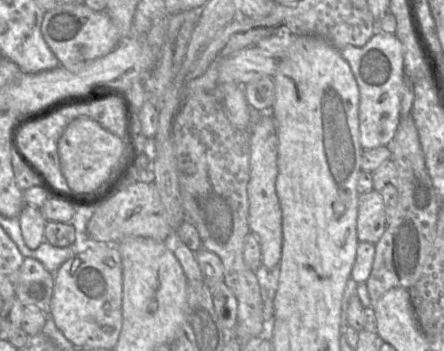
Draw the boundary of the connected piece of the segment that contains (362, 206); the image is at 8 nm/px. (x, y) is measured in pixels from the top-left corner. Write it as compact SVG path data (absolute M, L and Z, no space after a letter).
M374 189L358 197L357 238L360 242L376 244L387 227L386 212L381 195Z

